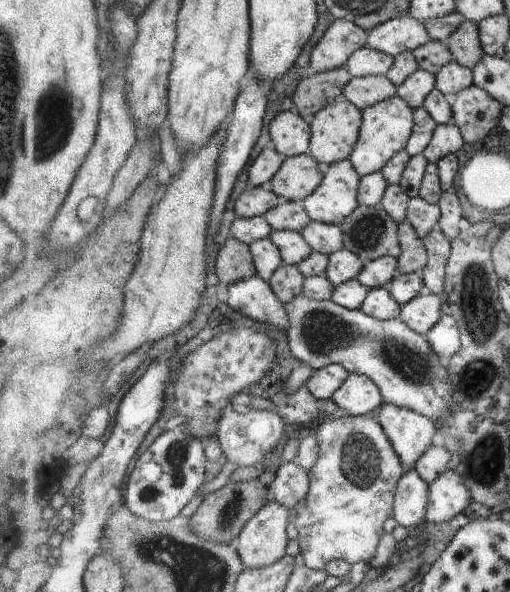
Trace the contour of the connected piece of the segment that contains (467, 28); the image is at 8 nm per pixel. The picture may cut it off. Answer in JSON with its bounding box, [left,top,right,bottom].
[449,20,487,70]

